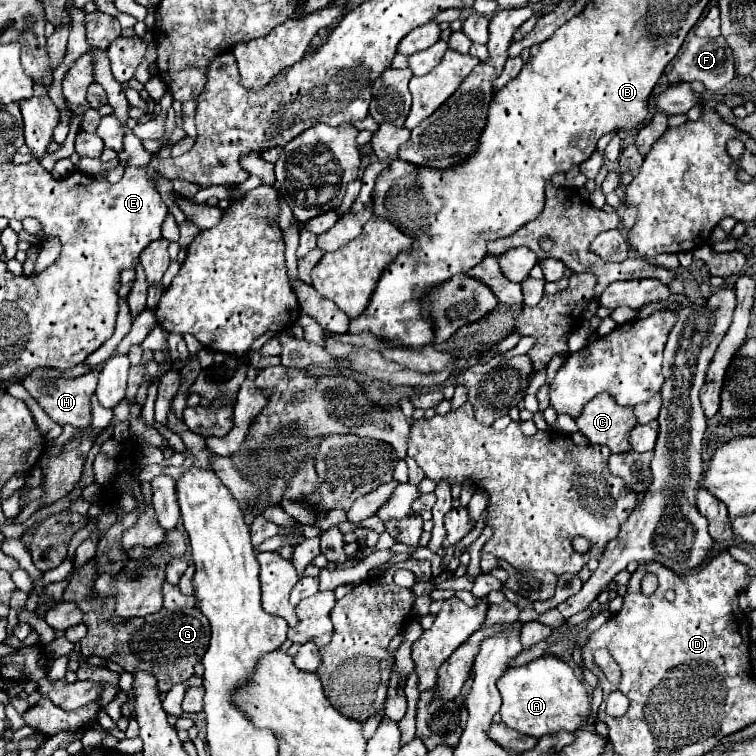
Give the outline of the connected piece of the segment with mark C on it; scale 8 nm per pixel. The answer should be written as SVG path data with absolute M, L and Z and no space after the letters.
M603 393L593 397L575 419L579 431L593 445L607 445L611 453L629 451L629 431L637 425L629 407L615 405L615 401Z

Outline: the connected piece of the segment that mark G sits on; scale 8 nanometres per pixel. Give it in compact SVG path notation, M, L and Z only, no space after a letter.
M93 559L87 561L81 569L71 573L69 585L63 593L63 601L73 601L83 611L83 623L87 627L87 635L81 639L81 653L85 657L97 655L105 661L119 663L125 671L137 673L145 671L157 677L157 689L161 693L169 691L173 685L187 681L193 677L193 667L201 661L203 653L209 645L209 621L197 609L161 609L147 617L135 617L131 621L117 621L110 614L110 608L115 607L115 599L101 599L89 603L89 589L97 577Z

